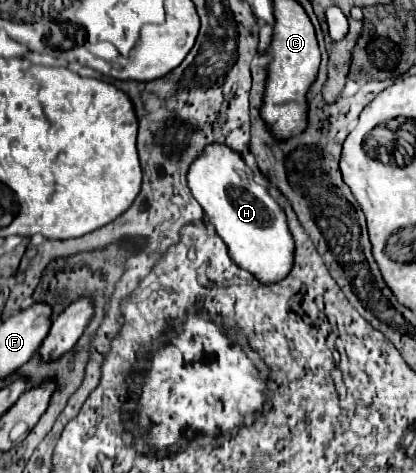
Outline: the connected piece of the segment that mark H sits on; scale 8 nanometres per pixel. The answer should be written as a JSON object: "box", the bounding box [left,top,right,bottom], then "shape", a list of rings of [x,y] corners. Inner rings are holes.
{"box":[188,145,294,285],"shape":[[[222,145],[206,147],[204,155],[192,163],[188,171],[188,187],[202,205],[216,233],[226,243],[230,259],[256,275],[264,285],[278,283],[288,277],[294,265],[294,239],[286,225],[282,207],[270,197],[266,187],[250,181],[252,171],[236,151]]]}

